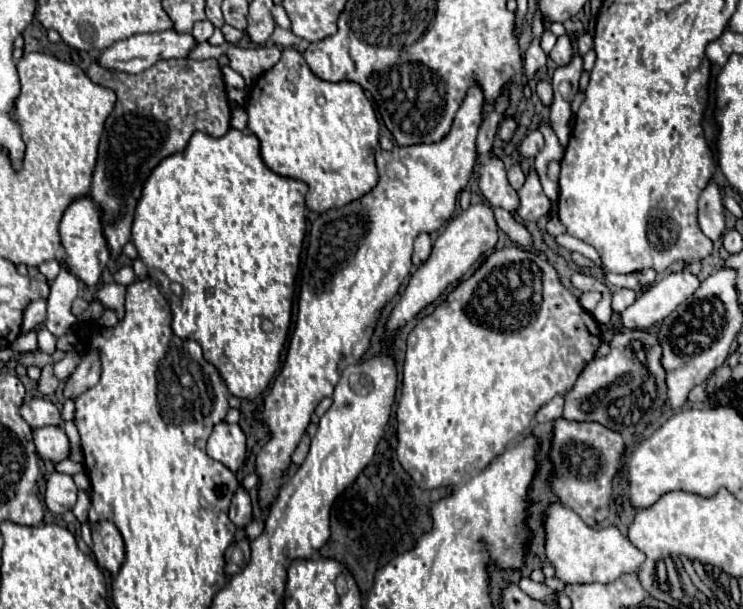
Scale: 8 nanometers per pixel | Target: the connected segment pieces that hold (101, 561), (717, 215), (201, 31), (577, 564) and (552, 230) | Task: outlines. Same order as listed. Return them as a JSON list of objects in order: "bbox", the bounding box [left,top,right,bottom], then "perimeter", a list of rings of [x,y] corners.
[{"bbox":[92,521,124,575],"perimeter":[[[98,521],[92,525],[92,553],[100,569],[116,575],[124,561],[124,543],[120,531],[110,521]]]},{"bbox":[698,183,724,242],"perimeter":[[[710,183],[700,199],[698,199],[698,223],[702,233],[712,242],[719,240],[724,235],[724,205],[722,193],[716,183]]]},{"bbox":[192,21,214,43],"perimeter":[[[198,21],[192,29],[192,37],[196,39],[196,43],[208,41],[208,37],[214,33],[214,25],[210,21]]]},{"bbox":[546,505,646,583],"perimeter":[[[552,505],[546,519],[546,557],[564,583],[612,583],[622,573],[638,573],[646,555],[614,525],[604,529],[588,527],[572,509]]]},{"bbox":[546,210,566,236],"perimeter":[[[554,210],[550,215],[550,219],[546,225],[546,232],[551,236],[557,236],[566,232],[566,229],[562,225],[556,210]]]}]

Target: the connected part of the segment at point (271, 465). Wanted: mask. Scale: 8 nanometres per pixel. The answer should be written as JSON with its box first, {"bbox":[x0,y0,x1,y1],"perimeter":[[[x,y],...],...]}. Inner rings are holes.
{"bbox":[256,83,484,507],"perimeter":[[[476,83],[468,89],[444,139],[428,145],[396,145],[392,159],[404,165],[406,175],[402,179],[390,177],[388,151],[378,149],[378,185],[358,201],[318,215],[312,223],[312,241],[308,241],[306,263],[302,265],[296,327],[284,367],[258,413],[258,419],[272,431],[272,439],[256,457],[262,479],[262,507],[270,505],[278,495],[282,485],[280,477],[288,469],[290,455],[306,433],[316,405],[324,397],[332,397],[344,367],[358,363],[368,351],[380,309],[396,295],[410,273],[414,239],[422,231],[438,231],[454,215],[456,197],[466,187],[476,165],[476,137],[484,117],[484,105],[484,91]]]}

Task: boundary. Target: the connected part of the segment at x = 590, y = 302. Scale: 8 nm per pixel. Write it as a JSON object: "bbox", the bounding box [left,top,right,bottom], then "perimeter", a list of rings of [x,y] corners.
{"bbox":[580,292,602,313],"perimeter":[[[598,292],[582,293],[582,297],[580,297],[580,305],[582,305],[582,309],[586,309],[588,313],[592,313],[600,299],[602,299],[602,295]]]}

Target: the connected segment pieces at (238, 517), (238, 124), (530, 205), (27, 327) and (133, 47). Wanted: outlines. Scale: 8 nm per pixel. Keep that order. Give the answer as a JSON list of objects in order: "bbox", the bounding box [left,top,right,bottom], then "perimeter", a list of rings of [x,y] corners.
[{"bbox":[230,485,252,527],"perimeter":[[[238,485],[232,505],[230,505],[230,519],[236,523],[236,527],[246,527],[252,521],[252,505],[250,505],[250,495],[248,491]]]},{"bbox":[232,107,248,131],"perimeter":[[[238,107],[238,109],[232,111],[232,127],[234,129],[246,131],[246,121],[248,121],[248,115],[246,115],[246,111],[242,107]]]},{"bbox":[516,171,550,223],"perimeter":[[[532,171],[526,177],[526,183],[518,191],[518,197],[520,197],[520,207],[516,209],[516,217],[520,221],[524,221],[524,223],[538,221],[542,215],[548,215],[550,199],[544,195],[536,171]]]},{"bbox":[22,299,46,333],"perimeter":[[[38,299],[38,301],[30,303],[30,307],[26,307],[26,311],[24,311],[22,333],[30,333],[44,321],[46,321],[46,299]]]},{"bbox":[98,29,194,73],"perimeter":[[[174,29],[162,31],[162,33],[144,33],[144,35],[132,35],[128,39],[116,41],[112,47],[104,49],[98,55],[98,63],[104,69],[124,71],[124,73],[142,73],[148,67],[152,67],[160,59],[172,59],[172,57],[188,57],[188,51],[194,47],[194,39],[190,39],[190,33],[178,33]]]}]

